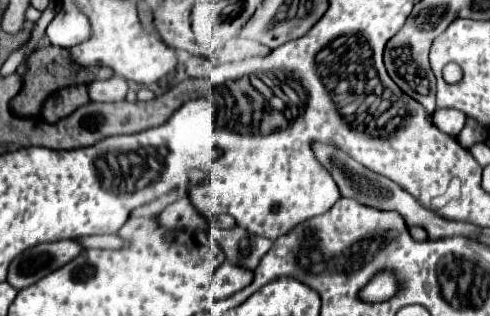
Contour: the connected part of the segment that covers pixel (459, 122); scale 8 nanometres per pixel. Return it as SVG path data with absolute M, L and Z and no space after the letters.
M453 108L433 112L433 124L439 130L443 130L443 132L447 132L451 136L459 136L459 132L465 128L465 120L467 120L467 116L461 114L459 110L453 110Z

